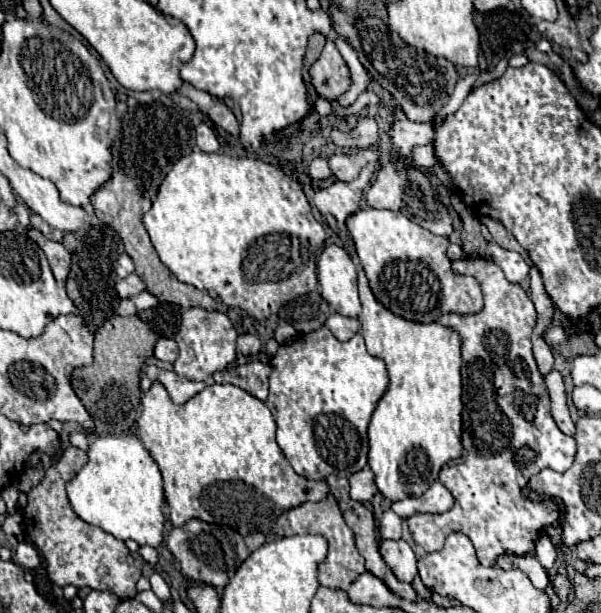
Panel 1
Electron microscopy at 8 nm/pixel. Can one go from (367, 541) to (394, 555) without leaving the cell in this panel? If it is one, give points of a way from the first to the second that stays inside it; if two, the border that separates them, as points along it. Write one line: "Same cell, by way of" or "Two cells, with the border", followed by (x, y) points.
Two cells, with the border (379, 539), (379, 551), (385, 563), (395, 574), (395, 577), (398, 577), (399, 581), (411, 583)

